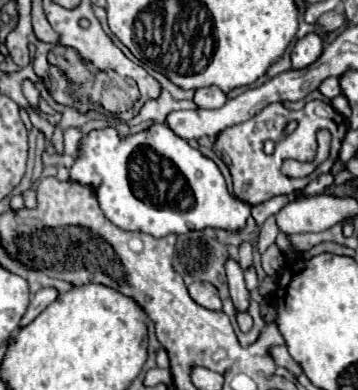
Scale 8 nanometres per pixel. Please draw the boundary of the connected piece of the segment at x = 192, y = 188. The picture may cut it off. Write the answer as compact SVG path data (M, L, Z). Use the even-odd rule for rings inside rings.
M154 123L148 131L120 139L116 129L98 129L82 137L70 179L94 187L104 215L124 231L142 231L152 237L222 227L236 231L246 225L250 205L226 191L226 181L214 161L176 137L166 125ZM134 157L144 157L134 165Z

